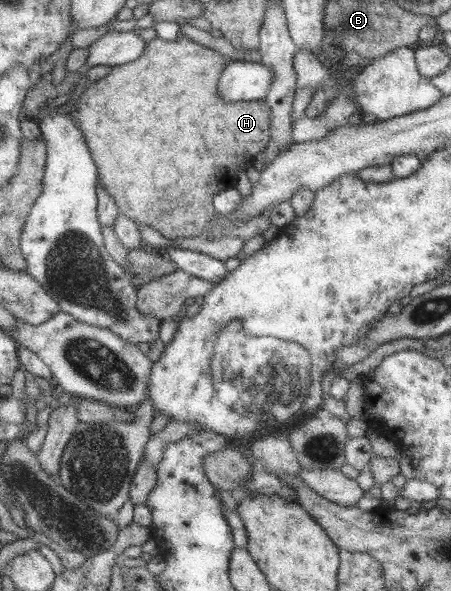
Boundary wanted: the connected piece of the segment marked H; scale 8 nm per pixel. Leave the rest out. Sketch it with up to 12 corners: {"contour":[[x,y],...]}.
{"contour":[[182,34],[75,100],[119,215],[203,235],[266,147],[263,100]]}

